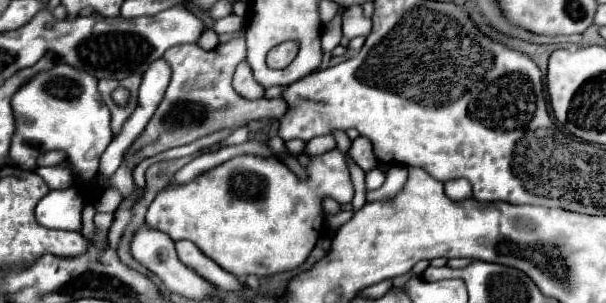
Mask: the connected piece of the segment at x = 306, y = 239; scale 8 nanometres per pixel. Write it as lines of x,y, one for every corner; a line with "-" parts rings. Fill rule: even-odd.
339,149
327,151
321,157
313,157
313,163
307,167
309,179
299,181
293,171
285,167
279,159
263,159
255,155
233,157
207,173
201,173
191,183
183,187
165,187
153,199
147,211
147,225
167,233
173,241
189,239
193,241
207,257
219,263
225,271
247,277
267,277
279,271
291,271
299,267
311,249
315,247
319,233
323,229
323,197
333,197
339,203
349,203
353,199
353,183
345,155

